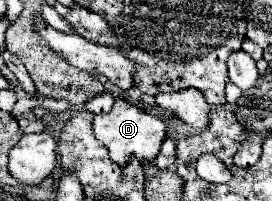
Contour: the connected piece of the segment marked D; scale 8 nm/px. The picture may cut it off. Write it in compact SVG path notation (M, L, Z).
M115 100L115 106L109 114L93 118L93 134L109 150L109 158L123 168L131 158L137 158L141 162L155 160L161 142L165 140L165 124L161 118L147 114L141 108L127 104L125 100Z

